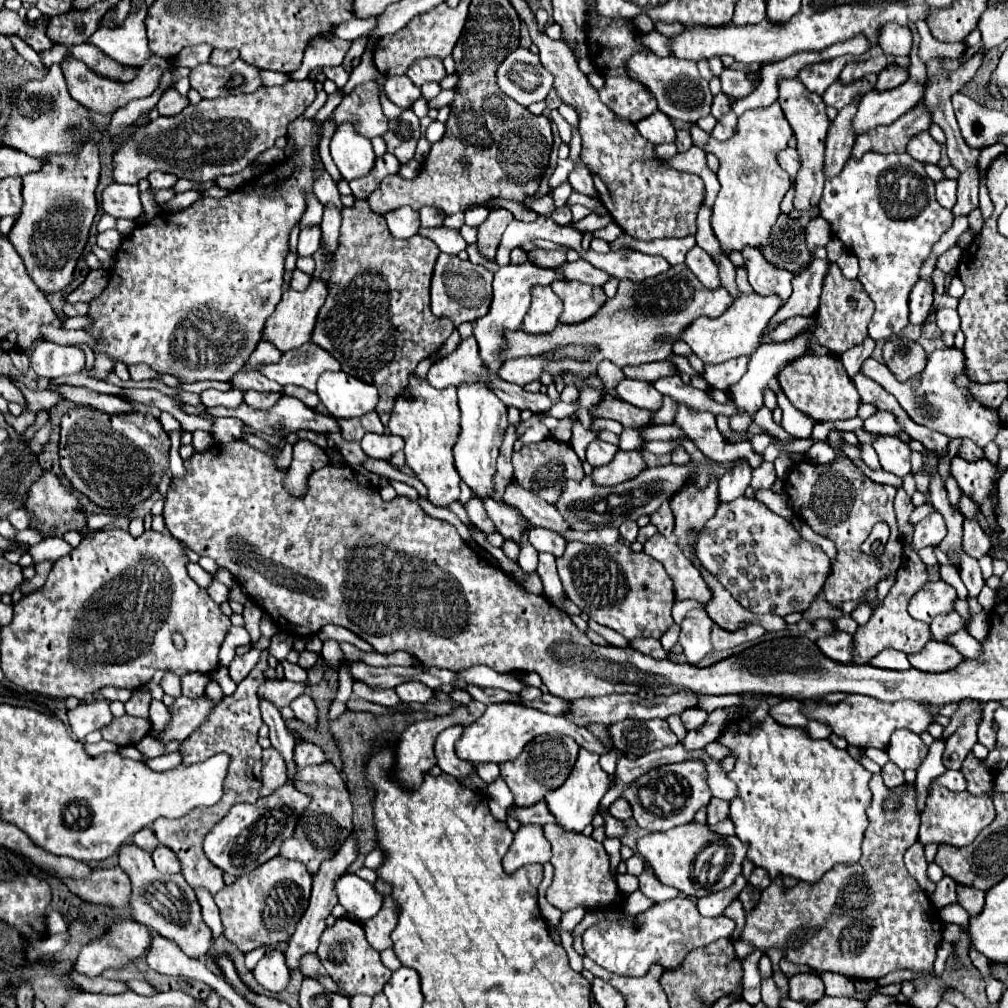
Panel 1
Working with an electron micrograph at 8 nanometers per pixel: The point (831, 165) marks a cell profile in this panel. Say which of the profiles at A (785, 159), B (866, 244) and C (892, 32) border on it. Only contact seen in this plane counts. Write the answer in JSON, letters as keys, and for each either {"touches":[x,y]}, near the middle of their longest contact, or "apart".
{"A":"apart","B":{"touches":[839,172]},"C":"apart"}

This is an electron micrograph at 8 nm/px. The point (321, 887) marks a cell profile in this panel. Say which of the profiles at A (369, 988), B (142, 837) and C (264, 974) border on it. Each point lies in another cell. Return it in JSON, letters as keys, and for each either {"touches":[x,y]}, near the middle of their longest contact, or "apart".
{"A":{"touches":[319,939]},"B":"apart","C":{"touches":[284,961]}}

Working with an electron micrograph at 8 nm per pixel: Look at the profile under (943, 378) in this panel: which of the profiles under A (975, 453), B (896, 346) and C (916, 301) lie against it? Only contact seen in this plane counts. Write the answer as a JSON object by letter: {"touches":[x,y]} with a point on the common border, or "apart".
{"A":{"touches":[972,440]},"B":{"touches":[906,379]},"C":"apart"}

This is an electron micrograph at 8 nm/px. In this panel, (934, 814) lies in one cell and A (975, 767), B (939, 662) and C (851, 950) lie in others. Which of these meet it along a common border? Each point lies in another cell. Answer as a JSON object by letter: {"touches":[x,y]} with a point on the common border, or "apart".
{"A":{"touches":[977,792]},"B":"apart","C":{"touches":[919,827]}}

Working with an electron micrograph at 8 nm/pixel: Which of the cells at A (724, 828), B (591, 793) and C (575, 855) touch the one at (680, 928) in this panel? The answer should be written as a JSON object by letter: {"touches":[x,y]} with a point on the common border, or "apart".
{"A":"apart","B":"apart","C":{"touches":[612,907]}}

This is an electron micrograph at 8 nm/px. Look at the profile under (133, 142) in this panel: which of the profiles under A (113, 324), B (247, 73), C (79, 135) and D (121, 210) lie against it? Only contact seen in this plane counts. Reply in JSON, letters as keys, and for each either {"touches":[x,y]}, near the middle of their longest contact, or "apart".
{"A":{"touches":[290,123]},"B":{"touches":[234,95]},"C":"apart","D":{"touches":[126,183]}}

